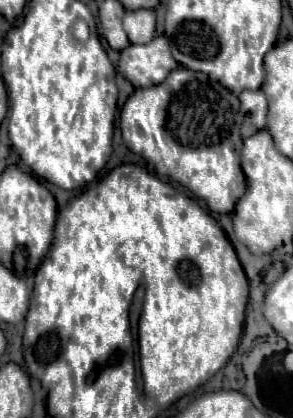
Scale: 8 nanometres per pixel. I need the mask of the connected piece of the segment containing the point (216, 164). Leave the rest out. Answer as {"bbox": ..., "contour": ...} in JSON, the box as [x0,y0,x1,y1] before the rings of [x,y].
{"bbox":[121,66,247,214],"contour":[[[183,66],[159,86],[137,88],[121,110],[121,132],[129,150],[143,156],[160,179],[183,184],[217,214],[231,214],[247,188],[241,170],[241,124],[239,98],[211,84],[207,74]]]}

